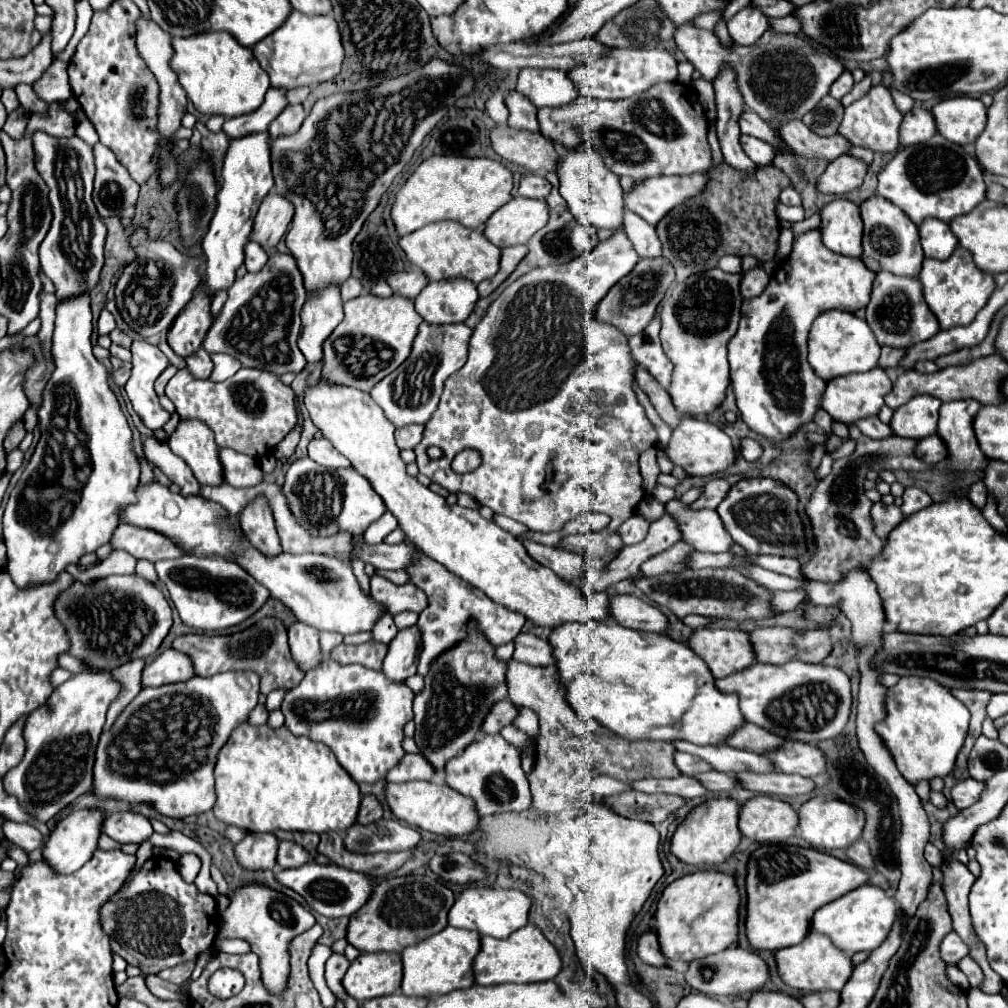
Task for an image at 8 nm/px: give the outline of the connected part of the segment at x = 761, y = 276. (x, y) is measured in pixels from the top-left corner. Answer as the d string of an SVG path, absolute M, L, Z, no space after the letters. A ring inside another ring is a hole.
M753 268L753 270L743 272L741 284L739 284L741 296L743 296L743 298L755 298L755 296L759 296L759 294L765 290L769 278L771 278L771 276L769 276L763 268Z

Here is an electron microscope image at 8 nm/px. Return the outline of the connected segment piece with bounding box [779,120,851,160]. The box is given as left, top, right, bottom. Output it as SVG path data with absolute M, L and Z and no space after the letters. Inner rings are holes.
M787 120L779 126L781 138L795 150L795 154L805 158L821 158L821 160L835 160L843 152L851 148L849 142L843 142L839 136L821 138L813 134L803 120Z

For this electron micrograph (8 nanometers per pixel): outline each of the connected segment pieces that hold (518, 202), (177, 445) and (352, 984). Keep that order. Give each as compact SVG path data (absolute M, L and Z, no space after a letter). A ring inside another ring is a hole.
M511 198L485 224L485 236L499 248L527 244L527 240L549 222L545 200Z
M179 422L169 438L171 450L181 456L201 484L221 484L223 468L219 462L219 446L203 422Z
M363 952L355 962L351 962L343 978L343 988L357 1002L365 1002L375 996L393 994L399 990L399 986L401 986L401 954L365 954Z

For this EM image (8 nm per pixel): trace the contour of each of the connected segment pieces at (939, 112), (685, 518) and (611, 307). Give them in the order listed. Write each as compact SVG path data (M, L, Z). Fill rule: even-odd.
M957 96L933 106L937 130L951 142L969 146L987 126L987 108L981 100Z
M673 499L665 504L665 512L677 520L683 540L699 552L727 552L733 544L715 510L693 510Z
M665 258L639 260L637 266L623 280L619 280L607 292L607 296L599 302L599 306L595 310L595 318L599 322L605 322L605 324L619 328L627 338L633 334L639 334L643 328L647 328L647 324L655 316L655 310L673 280L675 280L675 270L671 268L671 264Z

